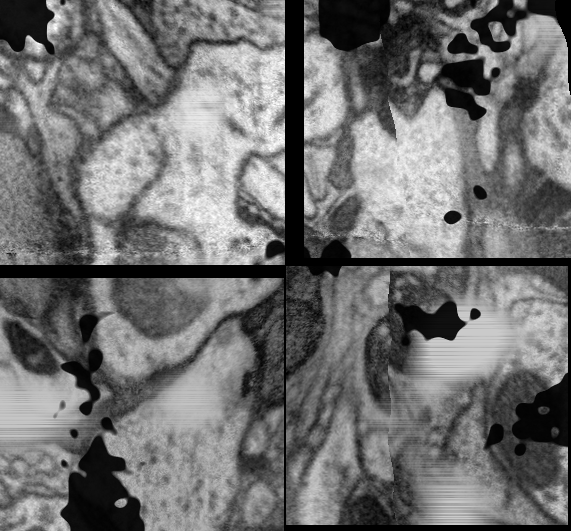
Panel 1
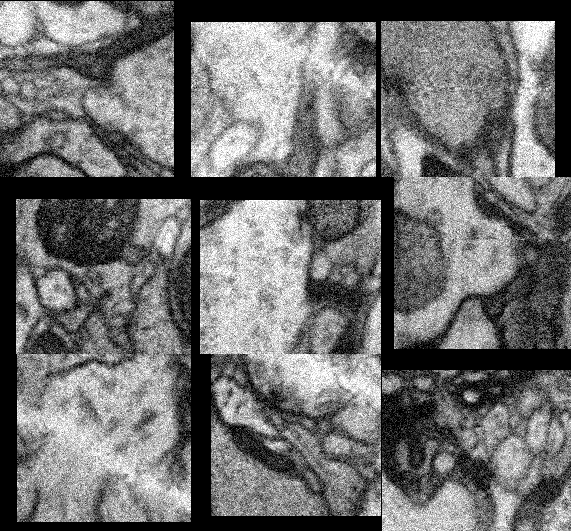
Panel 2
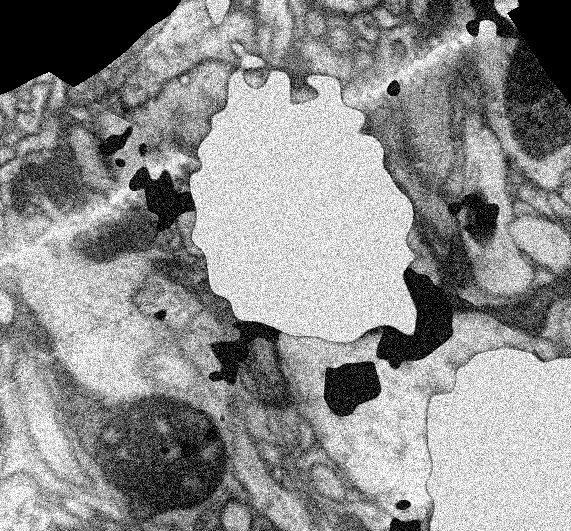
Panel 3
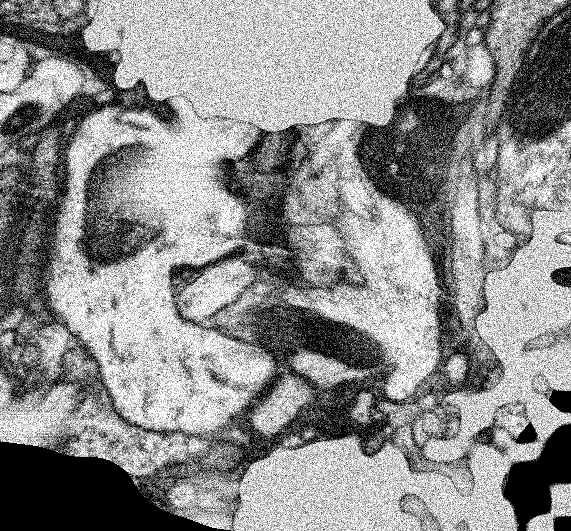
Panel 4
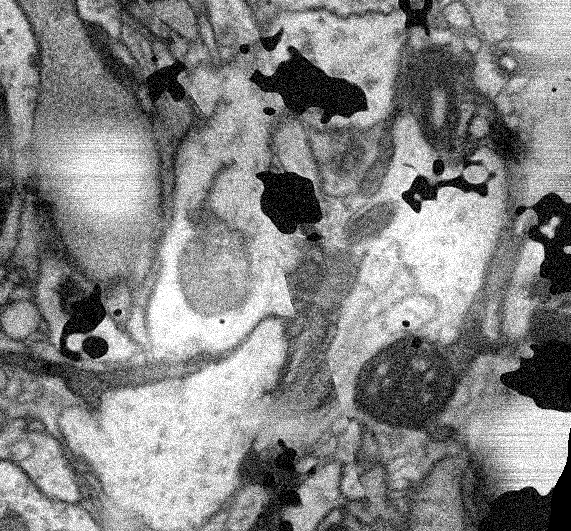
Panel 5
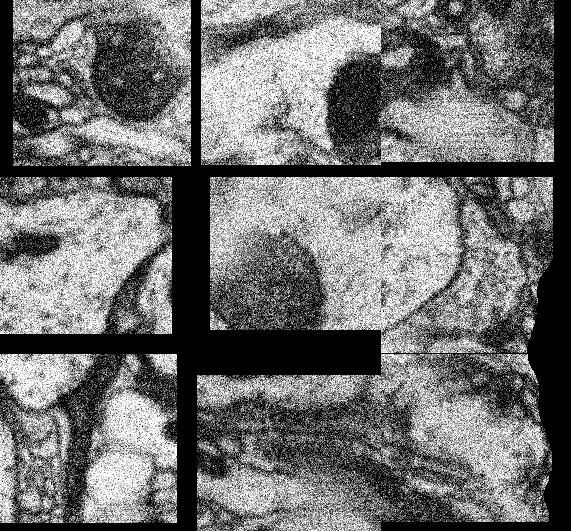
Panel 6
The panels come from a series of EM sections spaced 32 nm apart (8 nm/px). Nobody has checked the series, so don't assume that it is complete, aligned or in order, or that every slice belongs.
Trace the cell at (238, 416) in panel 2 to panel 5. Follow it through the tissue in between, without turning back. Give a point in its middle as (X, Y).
(98, 4)

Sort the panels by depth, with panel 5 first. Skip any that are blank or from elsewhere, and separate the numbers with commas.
5, 2, 1, 3, 4, 6

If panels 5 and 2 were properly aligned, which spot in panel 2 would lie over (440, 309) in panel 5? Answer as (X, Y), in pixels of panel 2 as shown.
(268, 127)

